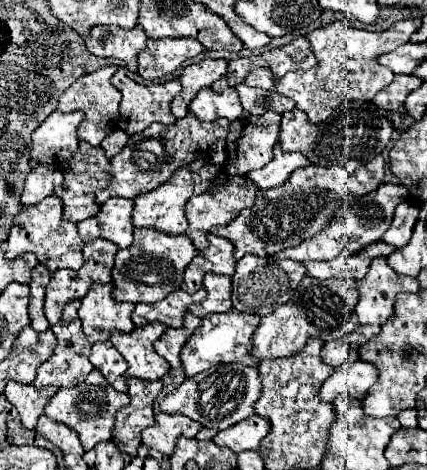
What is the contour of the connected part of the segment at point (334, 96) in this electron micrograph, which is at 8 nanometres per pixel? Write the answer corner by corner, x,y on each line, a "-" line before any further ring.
346,18
335,21
331,25
319,27
315,31
309,31
305,37
313,47
317,65
313,65
305,73
283,75
279,83
271,81
269,68
260,68
257,71
251,71
245,83
251,87
269,89
283,97
293,99
295,107
305,111
311,123
325,121
335,111
335,107
339,107
345,101
371,101
375,93
385,89
395,77
391,69
377,63
377,56
373,52
373,39
359,35
359,29
352,27

